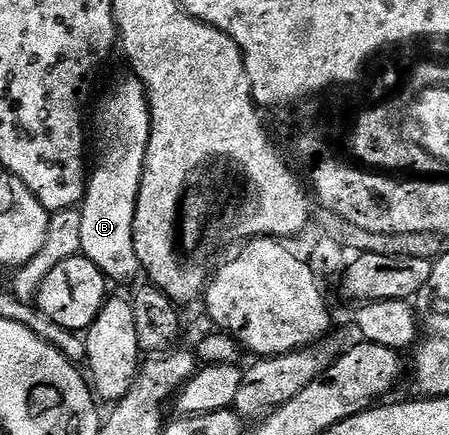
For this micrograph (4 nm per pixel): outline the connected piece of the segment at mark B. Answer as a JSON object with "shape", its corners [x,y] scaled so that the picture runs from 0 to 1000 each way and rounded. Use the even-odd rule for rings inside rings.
{"shape":[[[301,179],[254,198],[218,241],[214,306],[227,347],[214,389],[198,400],[171,522],[180,584],[209,600],[234,639],[254,651],[307,637],[314,621],[298,582],[294,513],[336,294],[327,211]]]}

